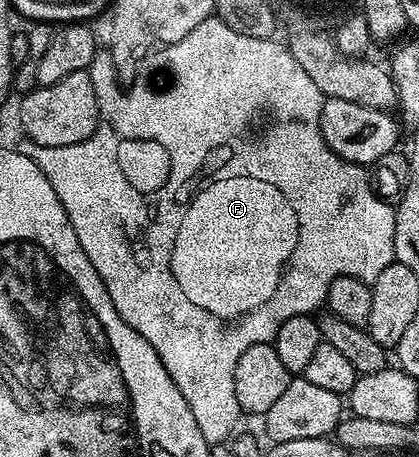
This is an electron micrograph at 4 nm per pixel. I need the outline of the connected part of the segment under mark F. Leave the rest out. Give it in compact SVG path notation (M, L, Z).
M211 17L200 21L200 25L196 25L196 29L192 29L192 33L188 33L188 37L183 37L180 41L176 41L172 45L153 52L152 58L149 60L149 63L151 62L150 71L144 72L143 75L141 72L127 86L131 86L127 91L122 88L125 86L118 78L118 71L114 68L114 61L110 56L109 50L99 50L88 68L92 89L96 89L96 101L98 102L98 124L92 133L92 137L88 137L76 145L60 145L59 147L37 147L35 143L25 137L19 138L19 143L16 143L16 150L24 157L36 161L40 173L44 173L44 177L48 177L48 181L52 184L52 189L56 189L56 197L60 197L60 205L64 205L64 213L68 213L68 221L72 225L72 229L76 229L76 237L80 237L80 249L84 249L84 253L88 253L88 261L92 261L92 269L96 269L96 273L100 273L100 277L104 281L104 289L108 289L108 297L112 297L112 305L116 305L116 313L120 313L122 320L132 329L136 329L136 333L140 333L140 337L144 337L144 341L148 341L148 345L152 345L152 349L156 349L164 369L168 369L168 377L172 377L172 381L176 381L176 389L180 389L180 393L184 393L184 401L188 401L188 409L192 409L192 417L196 417L199 421L206 421L206 419L234 419L236 417L239 418L243 414L240 405L236 401L236 361L240 361L240 353L244 353L244 349L248 349L257 343L273 344L280 325L284 325L284 321L288 317L314 315L319 310L317 307L323 306L326 303L326 294L332 285L332 281L336 281L336 277L347 275L372 285L376 281L376 277L380 277L380 273L384 273L384 269L388 269L388 265L395 262L395 208L387 200L382 199L375 193L371 172L363 164L345 163L339 155L332 153L332 149L328 149L328 145L320 133L319 113L321 111L323 93L316 85L310 83L308 75L304 73L303 66L296 62L291 62L288 64L290 66L288 68L284 64L286 47L283 42L282 44L278 42L277 38L257 39L256 37L248 37L244 33L236 33L236 29L232 29L224 20Z

